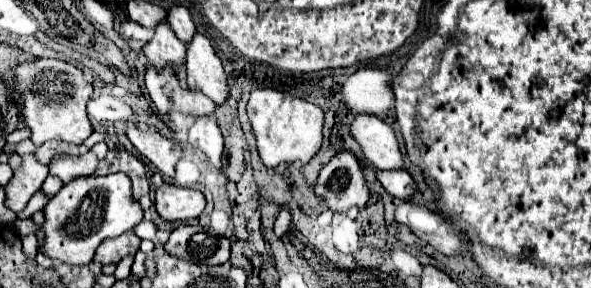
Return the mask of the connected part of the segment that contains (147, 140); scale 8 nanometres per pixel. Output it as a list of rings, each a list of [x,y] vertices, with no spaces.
[[[137,127],[127,129],[127,139],[143,157],[147,157],[159,169],[163,177],[171,179],[175,175],[175,165],[183,155],[181,145],[165,139],[157,131],[141,131]]]

